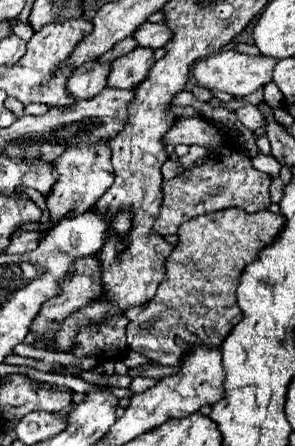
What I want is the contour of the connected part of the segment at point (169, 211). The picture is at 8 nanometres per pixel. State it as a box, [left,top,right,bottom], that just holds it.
[154,138,270,236]

